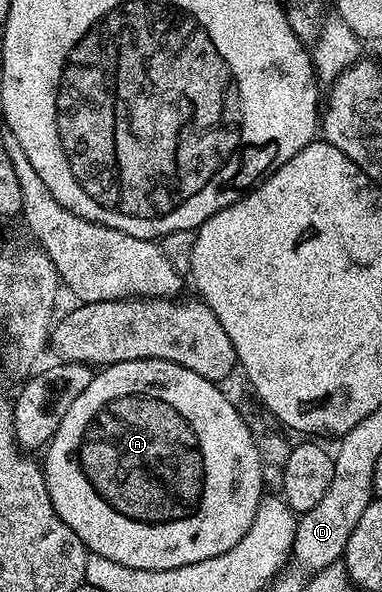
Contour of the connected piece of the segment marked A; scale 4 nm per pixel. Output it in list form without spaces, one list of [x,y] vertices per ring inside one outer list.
[[[141,359],[101,368],[88,389],[84,389],[84,393],[72,401],[68,413],[64,413],[60,421],[57,433],[45,448],[44,470],[48,495],[52,497],[52,505],[60,521],[64,521],[64,525],[68,525],[68,529],[80,537],[87,552],[109,557],[132,569],[180,569],[184,565],[196,565],[196,561],[208,561],[208,557],[220,557],[220,553],[228,553],[228,549],[232,549],[232,545],[236,545],[236,541],[248,533],[248,525],[252,525],[252,517],[256,517],[256,509],[264,494],[262,462],[256,441],[242,420],[241,410],[236,403],[234,407],[233,401],[222,389],[219,384],[200,377],[200,373],[192,373],[192,369],[184,369],[180,365],[159,359]]]

